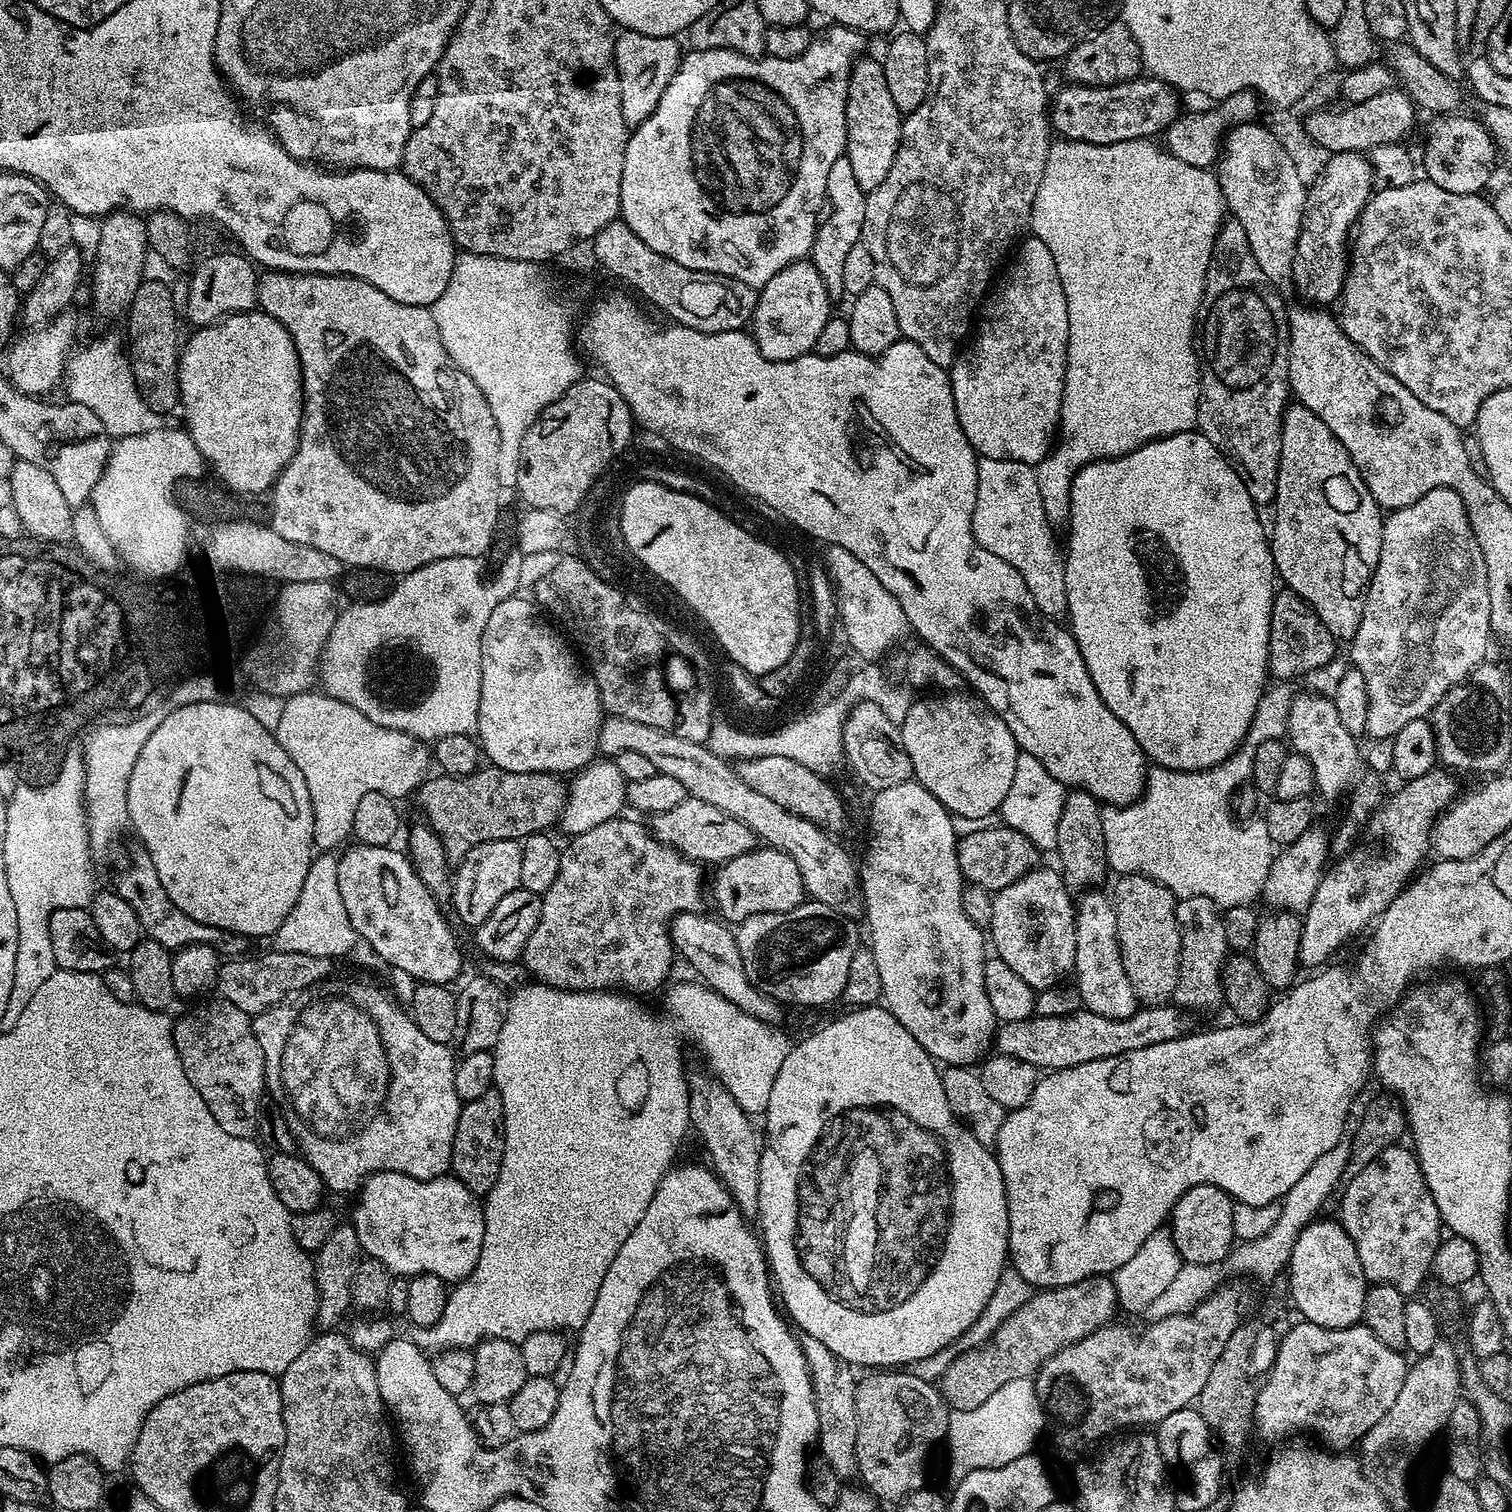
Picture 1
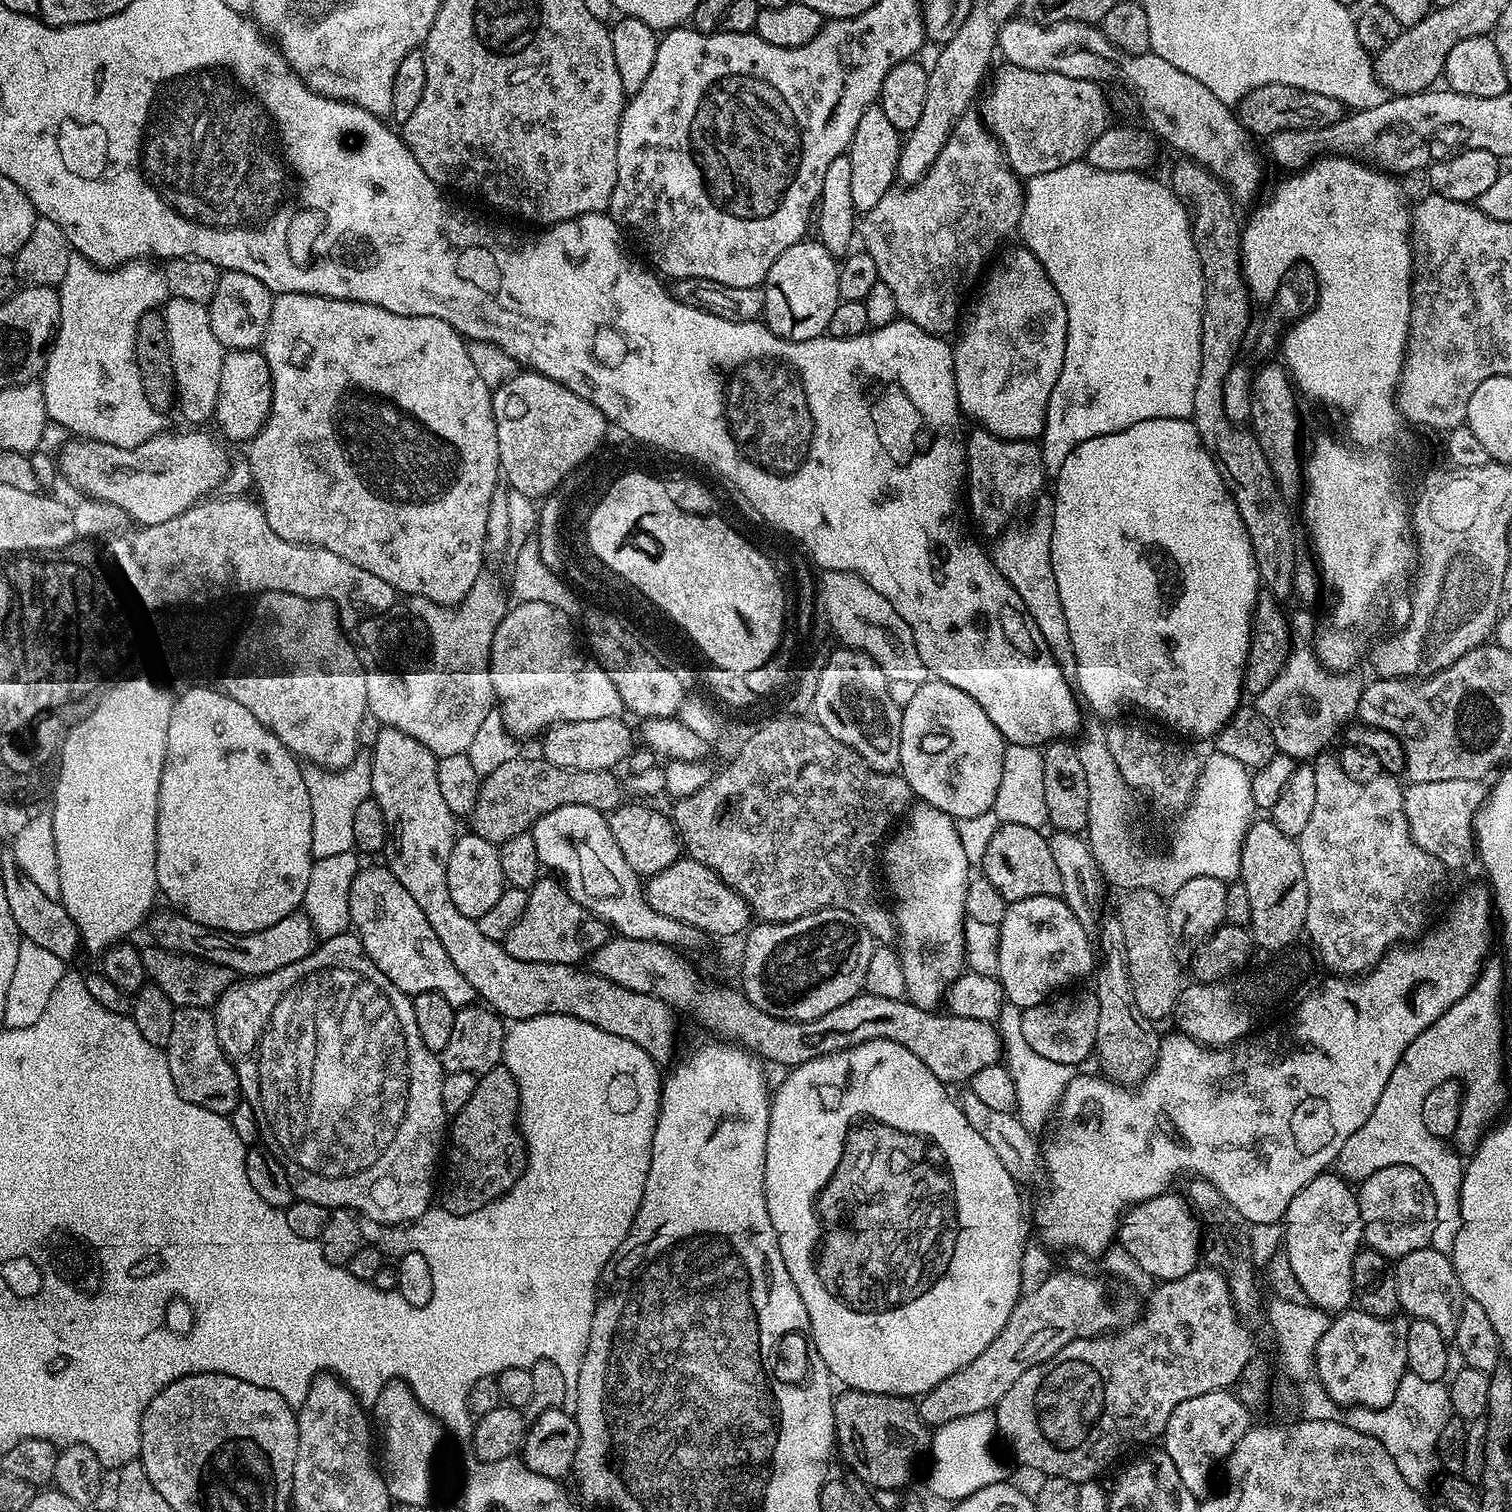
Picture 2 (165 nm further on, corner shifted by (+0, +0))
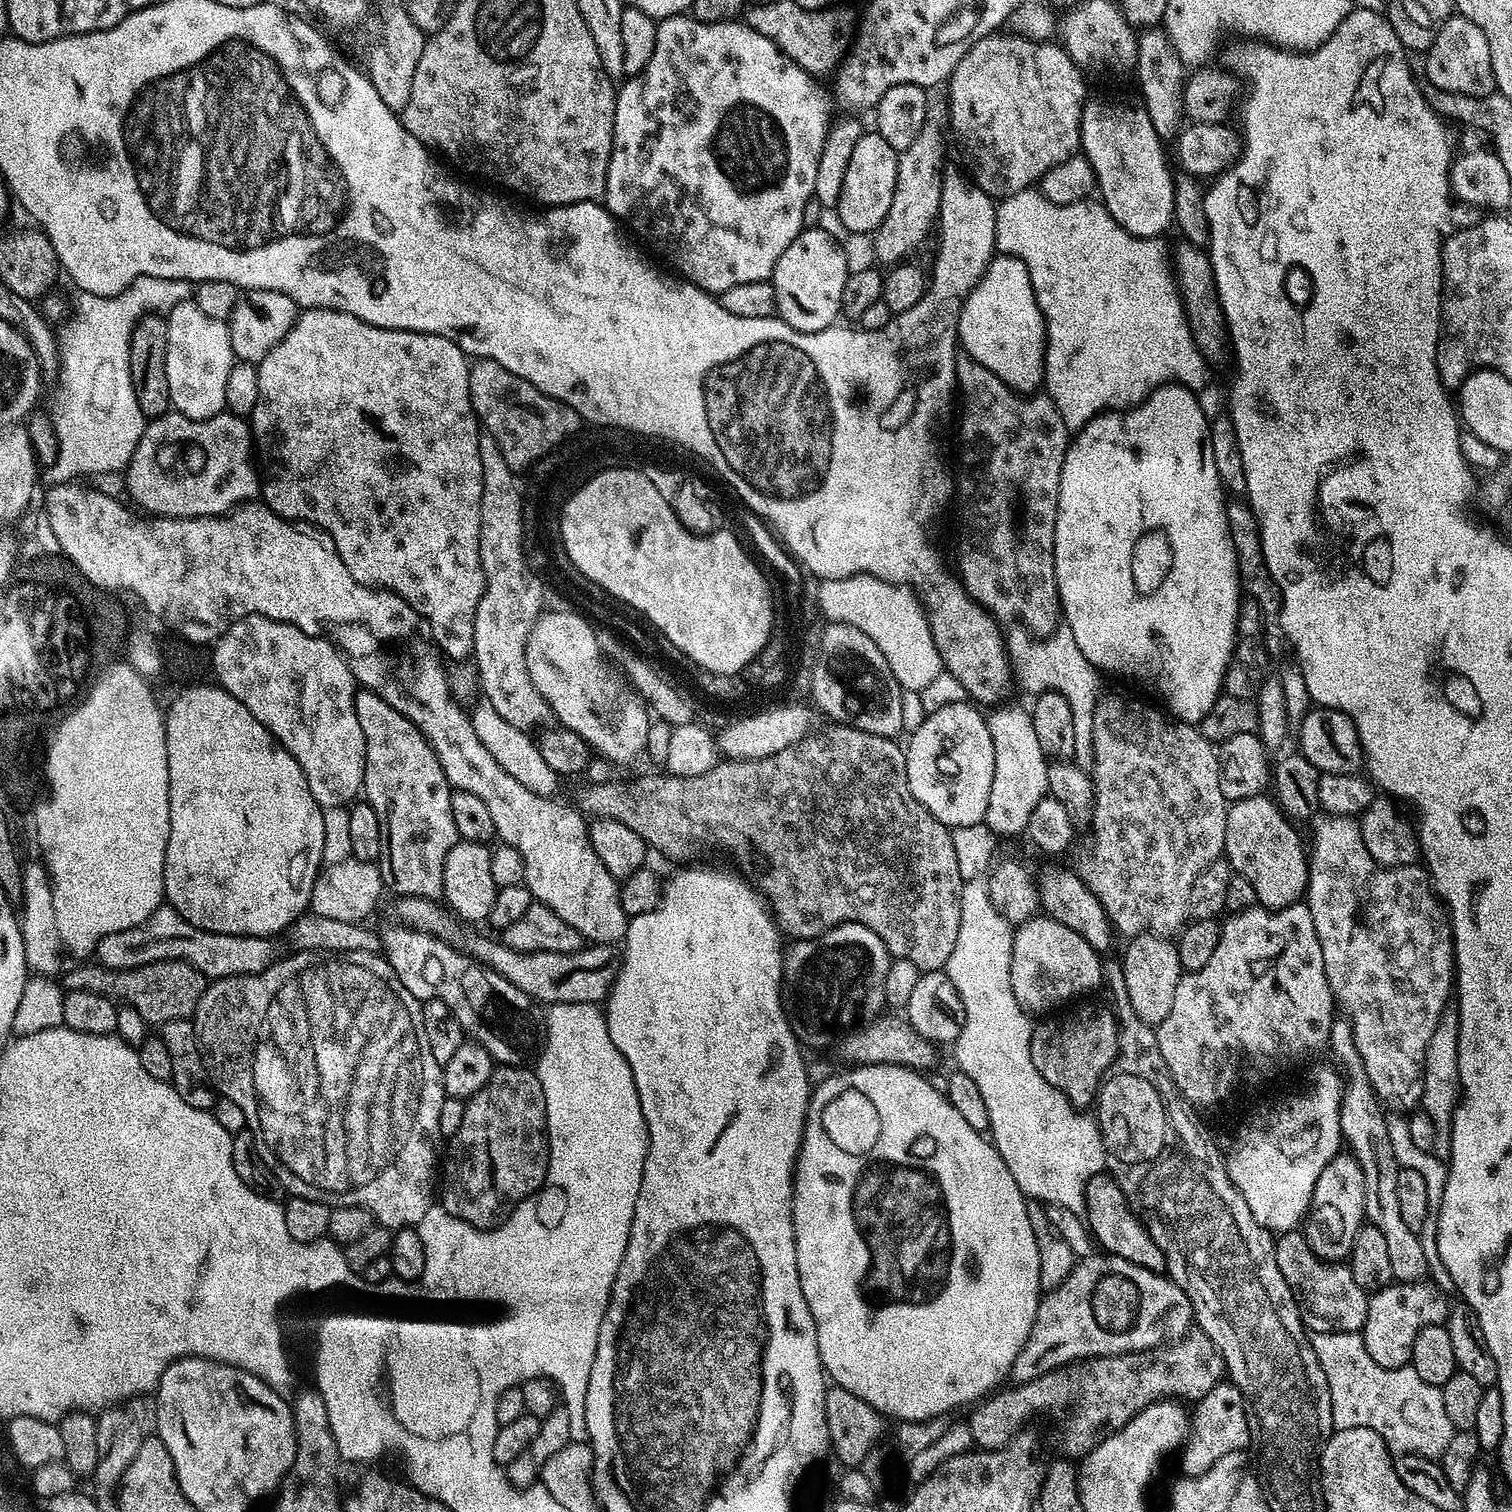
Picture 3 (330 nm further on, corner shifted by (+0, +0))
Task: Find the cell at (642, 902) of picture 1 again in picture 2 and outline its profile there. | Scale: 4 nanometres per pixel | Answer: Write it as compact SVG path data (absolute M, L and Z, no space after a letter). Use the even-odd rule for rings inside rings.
M541 878L536 881L529 891L526 910L522 918L518 918L518 926L506 934L502 943L514 959L576 966L581 963L579 960L587 961L610 939L609 925L574 902L567 887L559 879L556 880Z

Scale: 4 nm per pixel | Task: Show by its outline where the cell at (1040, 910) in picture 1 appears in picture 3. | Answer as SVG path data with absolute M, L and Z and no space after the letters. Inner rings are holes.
M1037 914L1028 920L1024 924L1019 925L1015 929L1012 938L1012 961L1010 962L1010 986L1014 990L1014 998L1018 998L1018 1006L1022 1006L1024 1011L1029 1014L1035 1014L1035 1012L1044 1012L1040 1014L1048 1014L1056 1008L1059 1004L1064 1004L1067 1000L1072 1000L1075 996L1084 996L1087 992L1092 992L1096 987L1101 987L1104 979L1104 969L1102 967L1101 953L1096 952L1090 946L1090 942L1086 942L1086 938L1082 938L1082 934L1074 934L1074 930L1070 930L1070 926L1062 926L1062 922L1058 922L1054 917L1047 914Z

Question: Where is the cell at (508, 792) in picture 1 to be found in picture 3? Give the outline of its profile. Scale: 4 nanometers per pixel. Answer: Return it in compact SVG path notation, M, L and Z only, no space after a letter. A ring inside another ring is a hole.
M836 724L835 726L828 726L832 728L824 728L819 732L819 730L813 731L811 734L800 739L796 744L786 745L782 749L774 751L769 756L758 756L752 759L729 759L724 758L717 762L712 769L706 771L704 774L699 774L698 777L678 777L671 774L663 774L664 776L644 776L641 780L636 780L632 785L619 784L616 780L604 780L601 784L588 784L580 793L577 794L576 800L574 799L574 804L577 809L585 817L588 818L610 818L611 820L617 820L622 822L626 826L630 826L630 830L634 830L641 836L644 843L651 846L653 849L656 848L664 856L669 856L672 860L684 860L680 862L688 862L695 852L700 852L704 847L721 848L724 852L729 852L732 855L732 860L737 869L751 883L754 885L757 892L768 901L768 907L771 908L773 917L776 924L780 927L781 933L785 937L791 938L793 941L797 940L809 940L810 938L818 938L822 934L826 934L832 928L837 928L843 924L861 924L866 926L870 930L874 930L874 934L878 934L878 938L882 938L882 942L886 946L889 957L895 958L897 960L905 960L906 962L914 962L914 966L918 966L918 970L923 974L926 972L938 972L948 967L948 959L950 954L954 954L954 942L958 942L958 926L960 925L960 892L963 890L966 881L964 880L962 874L958 870L958 857L954 854L954 844L951 841L951 831L945 824L938 822L938 818L934 818L934 814L930 814L930 810L926 810L926 806L922 806L918 802L918 798L914 798L914 794L910 790L910 782L906 778L906 758L904 757L905 749L900 748L896 745L897 741L890 736L879 736L878 734L870 734L869 732L863 732L857 728L849 728L846 724Z

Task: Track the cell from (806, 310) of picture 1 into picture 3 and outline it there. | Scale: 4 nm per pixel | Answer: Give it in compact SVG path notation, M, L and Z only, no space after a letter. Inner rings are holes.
M820 226L801 230L794 242L782 250L782 258L778 258L770 277L779 319L799 332L826 330L833 327L836 316L841 315L842 286L846 286L850 263L843 250L832 241L831 234L823 230Z

